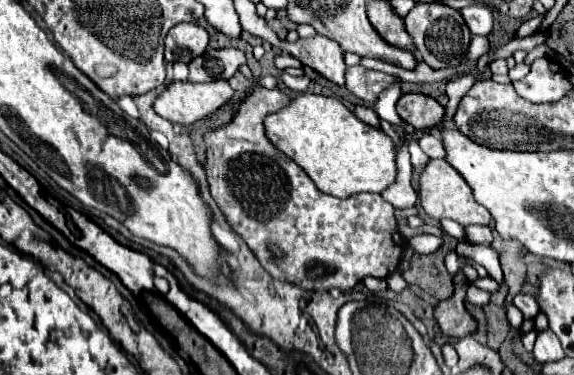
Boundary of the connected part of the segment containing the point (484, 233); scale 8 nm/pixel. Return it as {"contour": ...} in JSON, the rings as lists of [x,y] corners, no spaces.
{"contour":[[[466,226],[464,228],[464,238],[466,242],[470,240],[472,244],[490,244],[492,242],[492,228],[490,226]]]}

